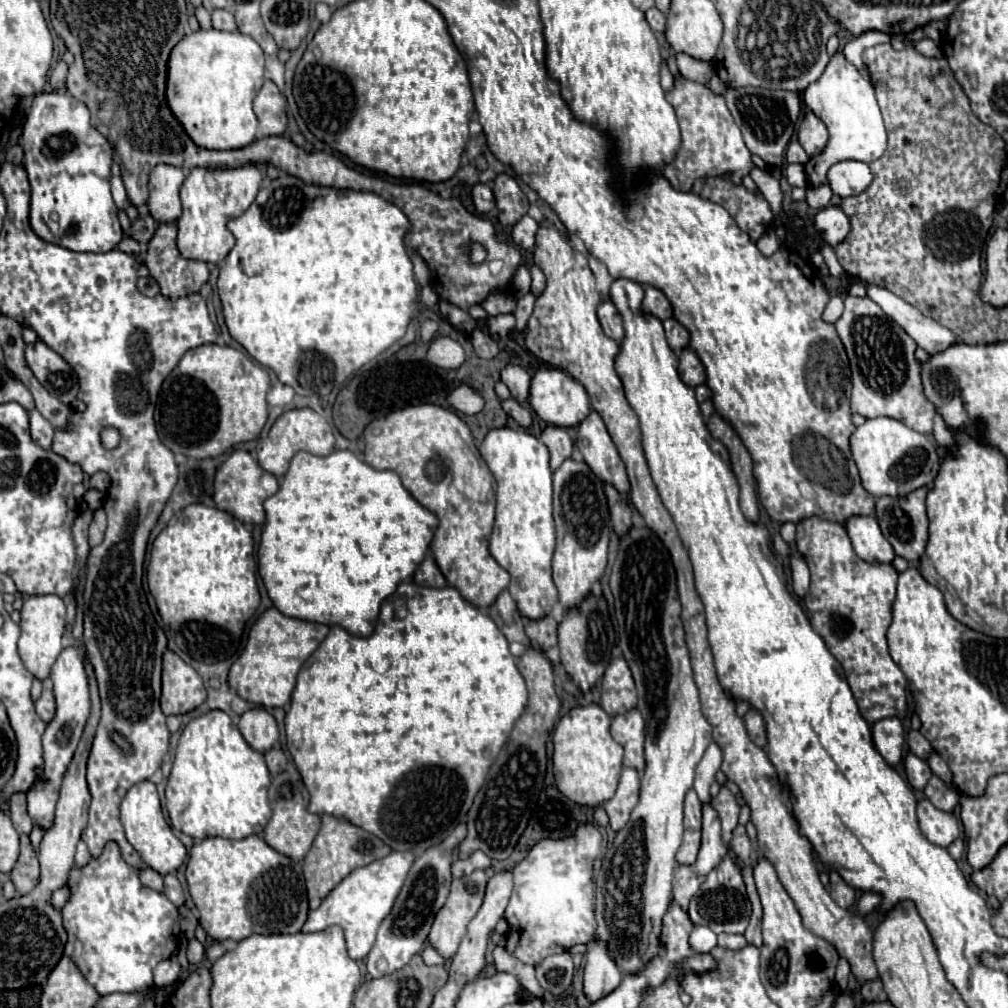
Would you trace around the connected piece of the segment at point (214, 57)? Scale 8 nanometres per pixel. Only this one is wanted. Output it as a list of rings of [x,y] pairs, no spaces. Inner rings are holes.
[[[199,29],[175,45],[167,73],[167,103],[199,147],[241,149],[255,141],[257,117],[251,103],[265,81],[263,65],[261,47],[239,31]]]

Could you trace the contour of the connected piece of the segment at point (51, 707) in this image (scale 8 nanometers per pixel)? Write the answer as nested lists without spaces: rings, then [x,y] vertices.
[[[49,687],[43,689],[39,701],[35,703],[35,709],[37,709],[37,715],[39,715],[45,723],[49,723],[49,721],[53,719],[53,715],[55,715],[55,697],[53,697],[53,691],[51,691]]]

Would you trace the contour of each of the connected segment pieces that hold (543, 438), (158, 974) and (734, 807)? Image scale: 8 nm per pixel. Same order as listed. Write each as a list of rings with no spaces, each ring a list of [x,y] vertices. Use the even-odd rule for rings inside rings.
[[[547,425],[541,435],[539,441],[549,449],[551,455],[551,469],[555,471],[567,457],[571,457],[573,451],[573,441],[569,437],[569,433],[563,427],[555,427],[555,425]]]
[[[165,959],[161,961],[155,969],[153,969],[153,975],[155,975],[155,985],[169,985],[171,981],[175,981],[181,973],[181,967],[177,961],[171,961],[171,959]]]
[[[721,787],[719,795],[713,797],[711,805],[713,805],[713,809],[717,811],[717,815],[721,819],[723,843],[727,845],[727,849],[731,849],[731,831],[735,829],[737,819],[739,819],[739,805],[735,801],[735,795],[727,787]]]

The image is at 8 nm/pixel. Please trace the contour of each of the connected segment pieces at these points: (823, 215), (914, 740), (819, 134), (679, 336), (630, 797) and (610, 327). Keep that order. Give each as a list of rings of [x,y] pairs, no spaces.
[[[829,205],[817,213],[815,229],[823,243],[829,243],[831,247],[835,247],[847,237],[851,223],[839,205]]]
[[[909,731],[909,735],[907,735],[907,747],[909,747],[909,751],[913,755],[917,755],[923,761],[927,761],[931,757],[931,753],[933,753],[931,743],[919,731]]]
[[[807,111],[803,121],[801,121],[797,137],[799,137],[799,143],[803,145],[803,149],[807,151],[807,155],[813,157],[813,155],[819,155],[825,149],[829,135],[827,135],[825,123],[815,113]]]
[[[665,319],[663,327],[665,327],[665,337],[667,337],[669,347],[679,355],[689,345],[687,329],[679,321],[675,321],[675,319]]]
[[[623,769],[617,793],[603,803],[603,809],[609,815],[609,825],[617,833],[629,821],[631,809],[639,799],[639,773],[635,769]]]
[[[603,301],[597,309],[597,315],[599,315],[599,323],[601,323],[607,337],[611,337],[615,341],[621,341],[625,337],[623,319],[621,319],[617,307],[613,305],[613,301]]]

